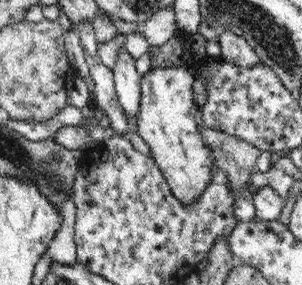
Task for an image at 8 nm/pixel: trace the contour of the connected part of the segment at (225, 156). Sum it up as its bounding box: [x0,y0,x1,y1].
[197,121,261,196]

